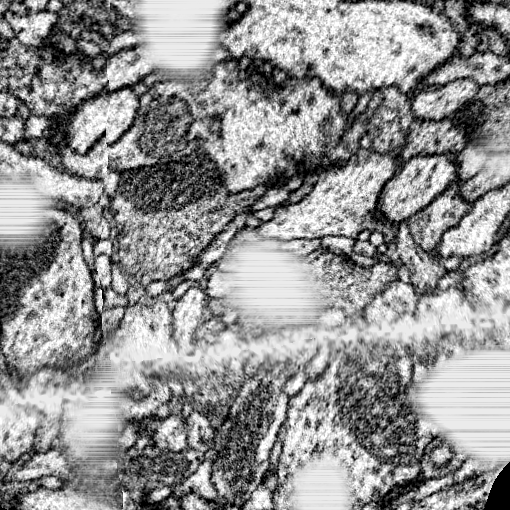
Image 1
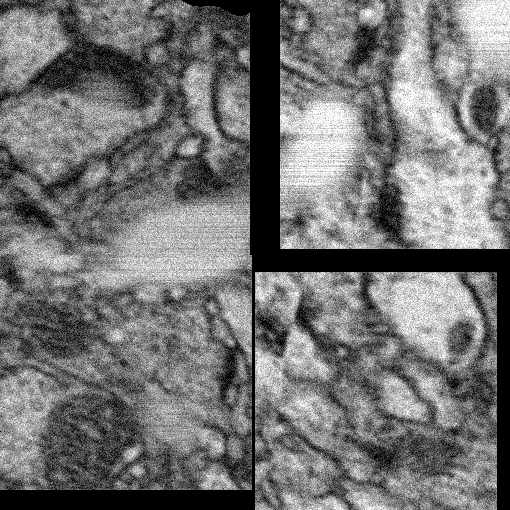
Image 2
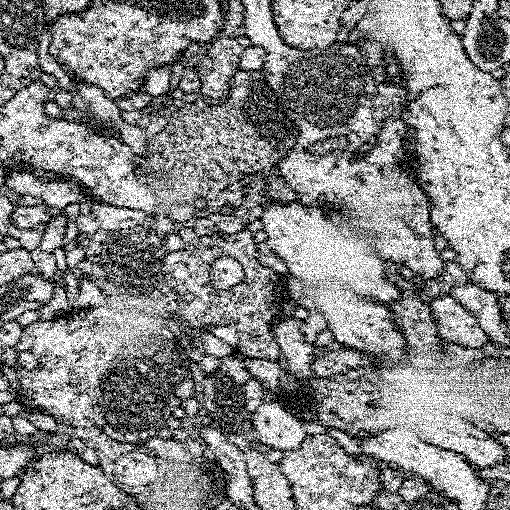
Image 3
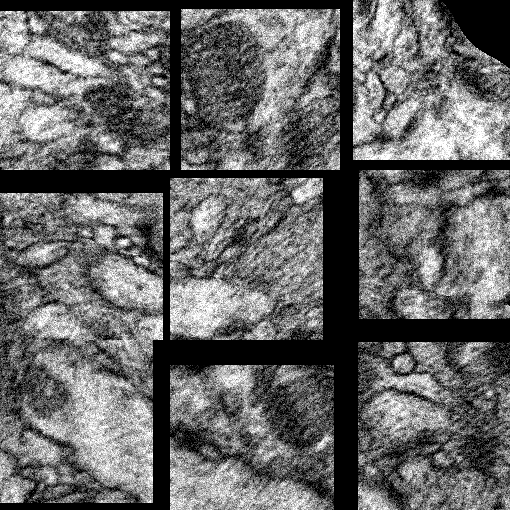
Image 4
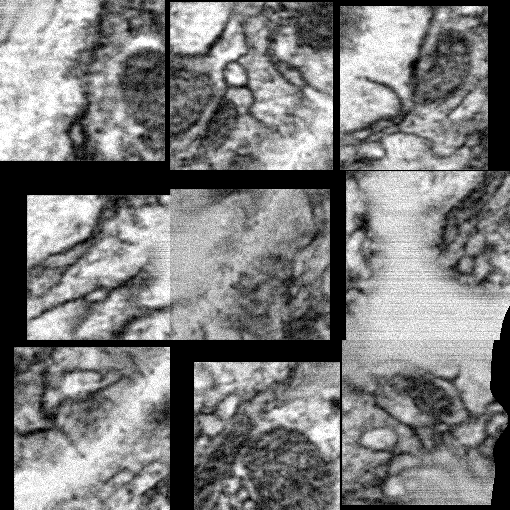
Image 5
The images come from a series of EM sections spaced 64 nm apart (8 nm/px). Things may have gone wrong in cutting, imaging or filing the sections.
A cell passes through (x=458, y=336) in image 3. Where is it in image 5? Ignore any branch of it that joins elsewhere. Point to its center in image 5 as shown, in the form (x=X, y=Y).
(x=54, y=330)

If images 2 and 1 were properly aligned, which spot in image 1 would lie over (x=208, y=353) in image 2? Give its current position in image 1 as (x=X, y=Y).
(x=315, y=264)

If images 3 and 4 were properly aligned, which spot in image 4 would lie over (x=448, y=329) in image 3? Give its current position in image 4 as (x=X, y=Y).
(x=52, y=312)

